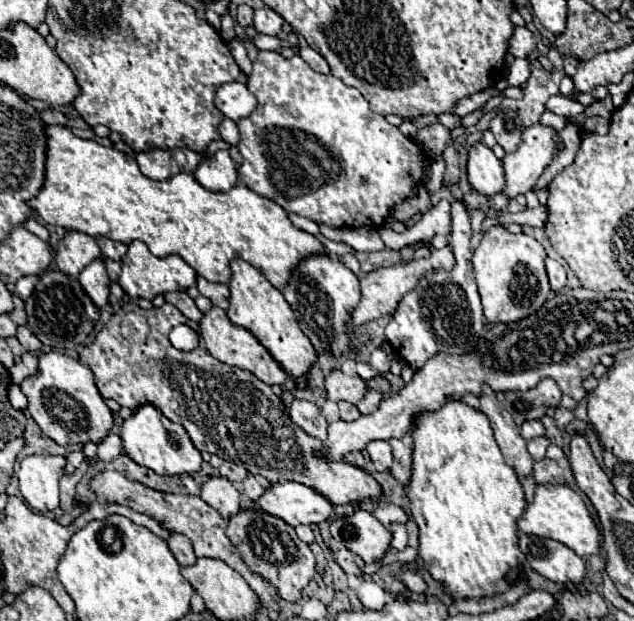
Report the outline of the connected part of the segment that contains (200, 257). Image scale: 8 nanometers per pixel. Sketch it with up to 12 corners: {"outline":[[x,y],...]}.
{"outline":[[48,125],[50,225],[140,239],[228,283],[284,291],[326,253],[278,203],[192,173],[154,181],[130,153]]}

